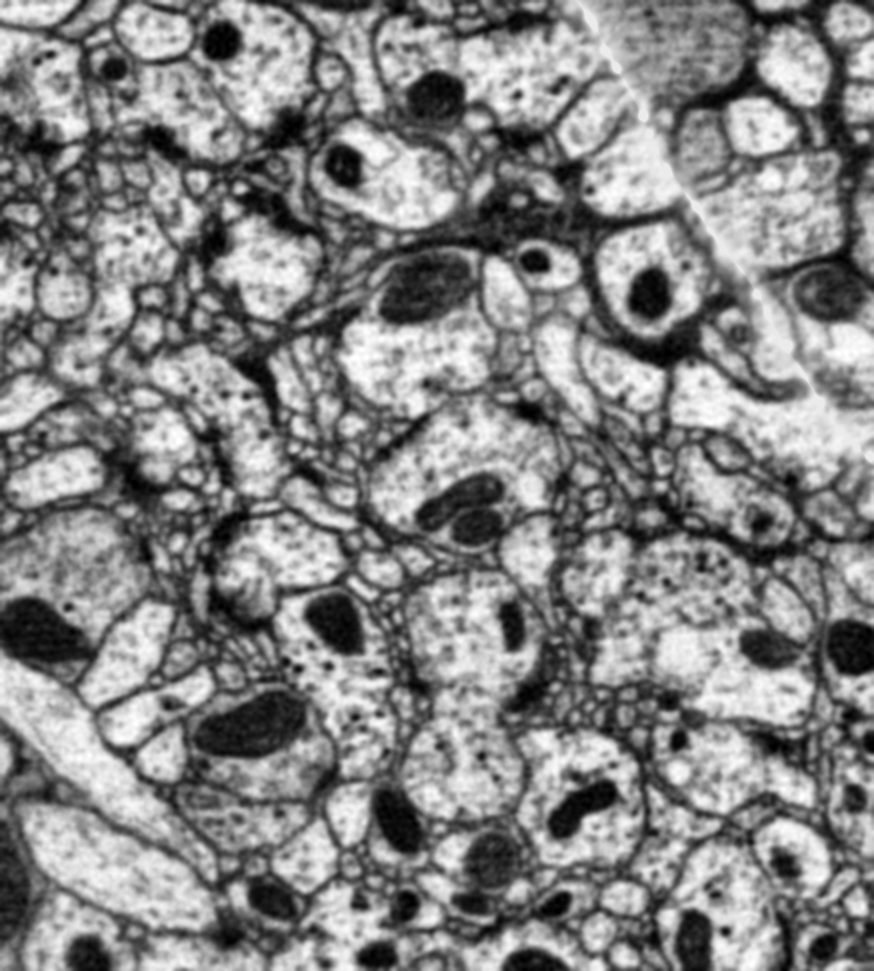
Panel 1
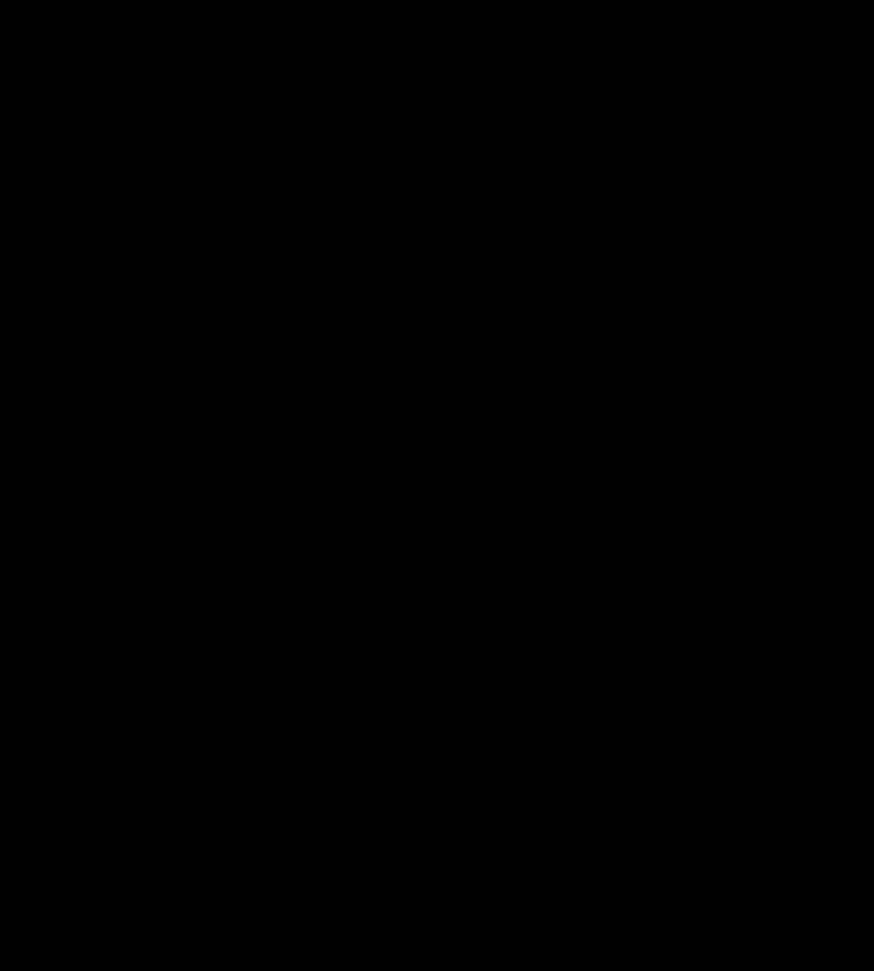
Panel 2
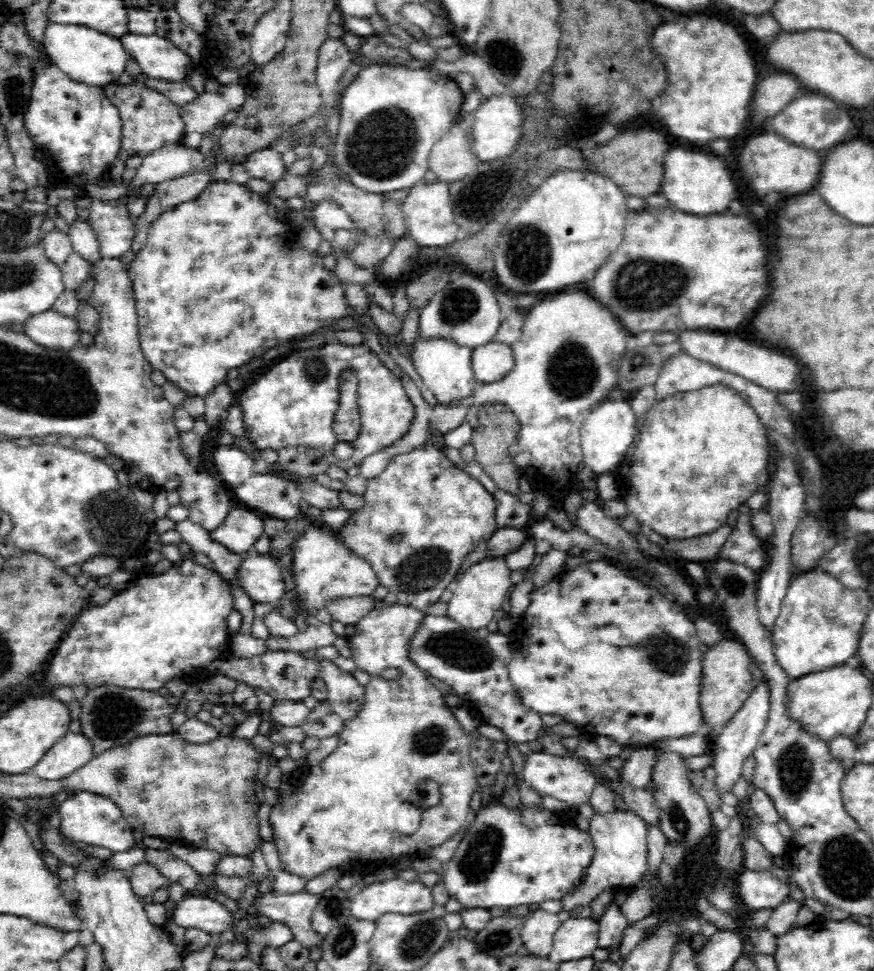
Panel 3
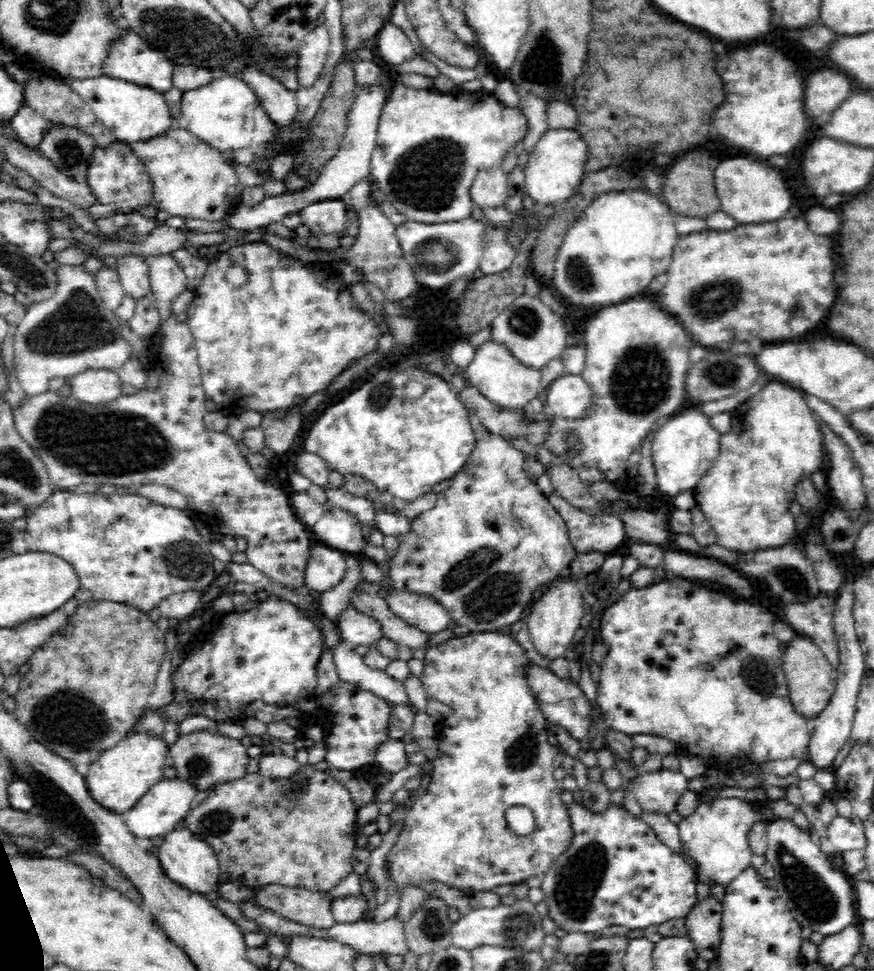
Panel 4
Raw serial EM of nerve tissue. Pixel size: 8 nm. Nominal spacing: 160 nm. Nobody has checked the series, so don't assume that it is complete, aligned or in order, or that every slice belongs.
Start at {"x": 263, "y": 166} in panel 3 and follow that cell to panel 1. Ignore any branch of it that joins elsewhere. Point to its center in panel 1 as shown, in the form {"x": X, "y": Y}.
{"x": 370, "y": 172}

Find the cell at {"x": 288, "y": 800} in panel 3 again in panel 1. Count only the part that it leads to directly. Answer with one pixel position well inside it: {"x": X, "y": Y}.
{"x": 478, "y": 646}

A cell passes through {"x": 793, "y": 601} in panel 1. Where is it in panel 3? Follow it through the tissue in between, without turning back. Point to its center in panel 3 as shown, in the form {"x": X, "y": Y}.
{"x": 726, "y": 681}

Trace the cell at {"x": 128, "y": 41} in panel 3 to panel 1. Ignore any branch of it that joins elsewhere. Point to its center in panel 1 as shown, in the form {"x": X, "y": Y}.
{"x": 260, "y": 56}

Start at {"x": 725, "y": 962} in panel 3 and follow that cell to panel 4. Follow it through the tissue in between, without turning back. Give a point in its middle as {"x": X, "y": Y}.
{"x": 836, "y": 952}

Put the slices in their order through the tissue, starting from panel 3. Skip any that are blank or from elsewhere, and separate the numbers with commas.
3, 4, 1

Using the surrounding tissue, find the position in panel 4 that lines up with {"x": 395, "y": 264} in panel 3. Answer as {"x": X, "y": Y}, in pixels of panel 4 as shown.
{"x": 450, "y": 299}

